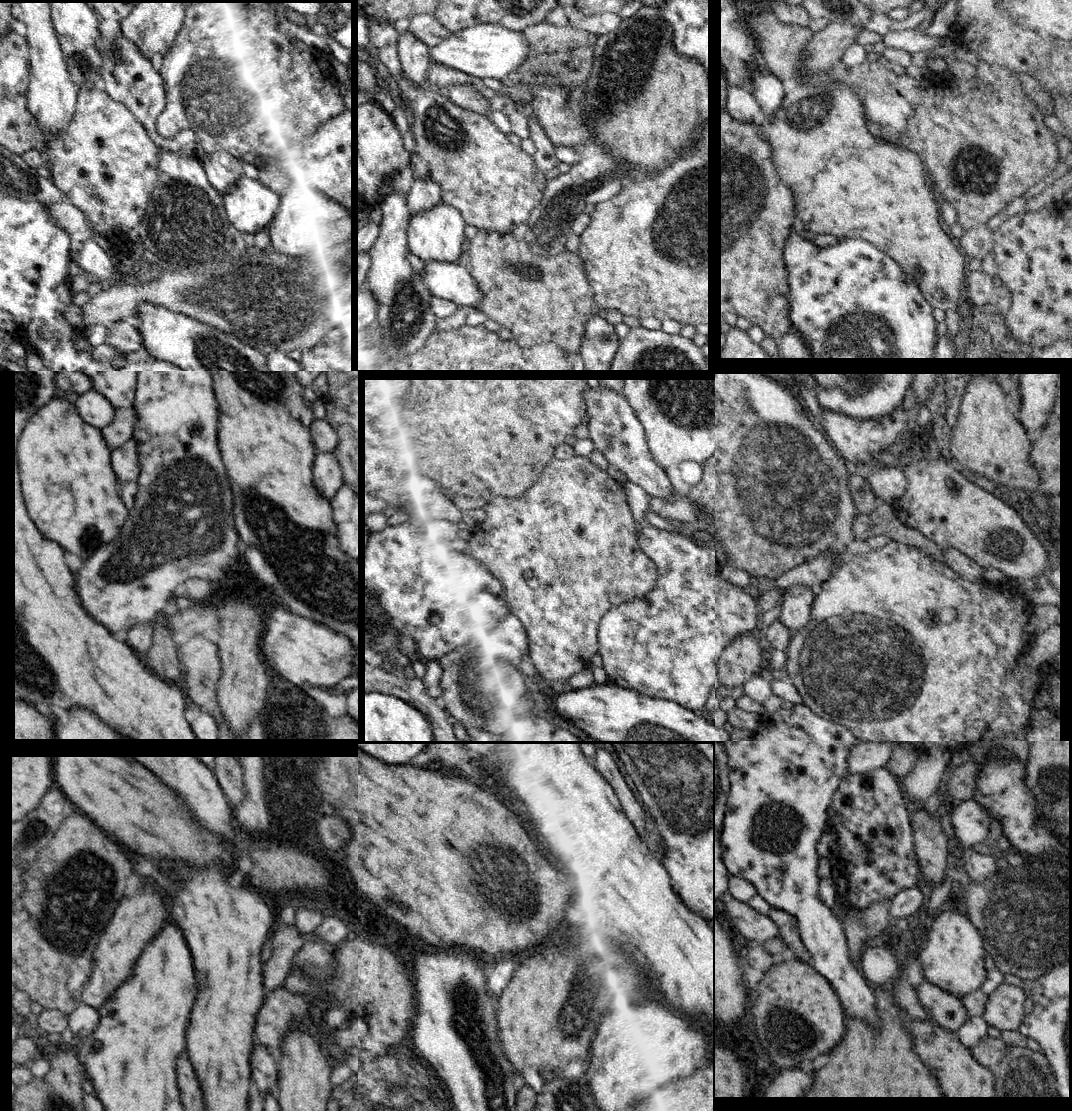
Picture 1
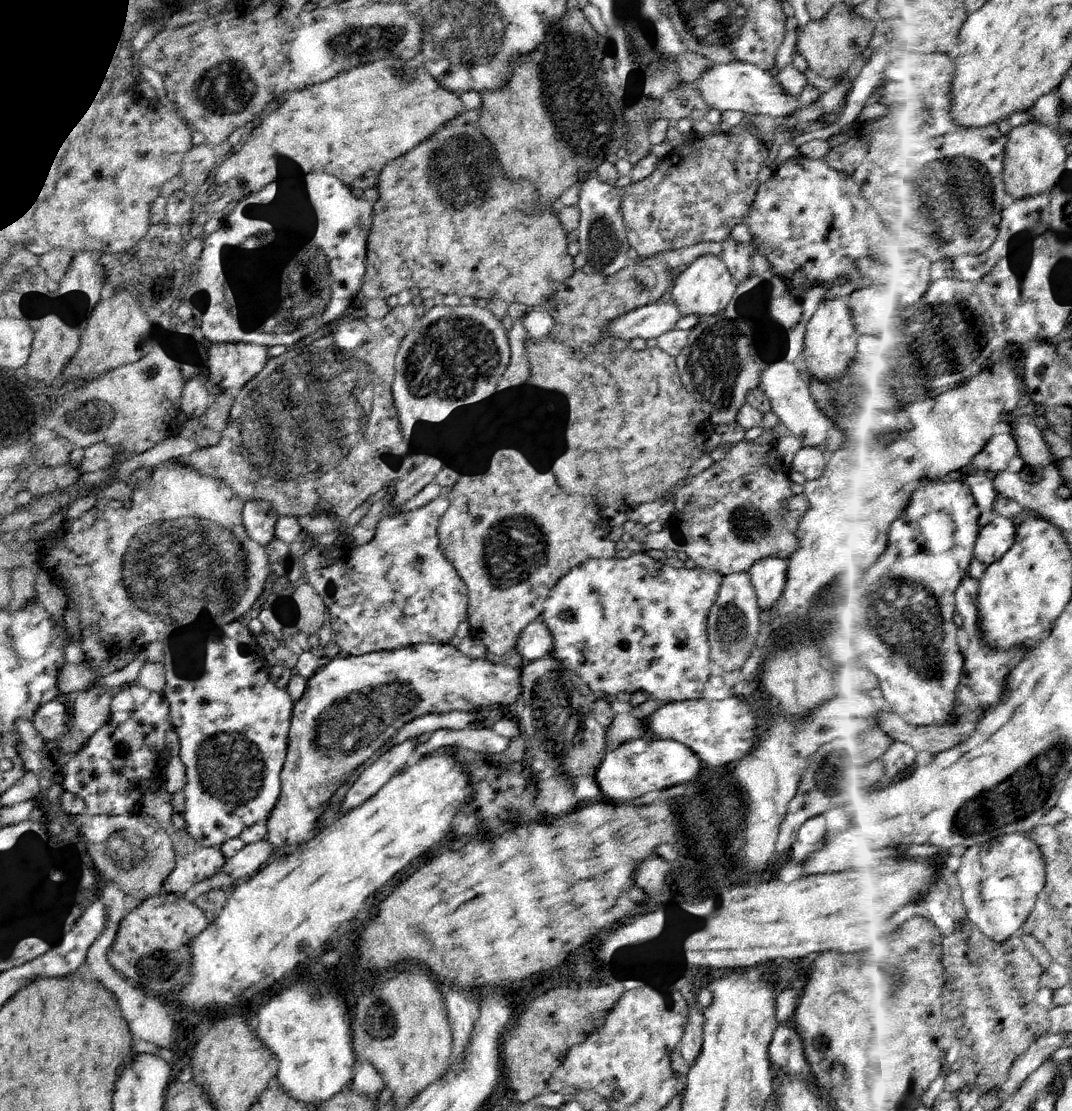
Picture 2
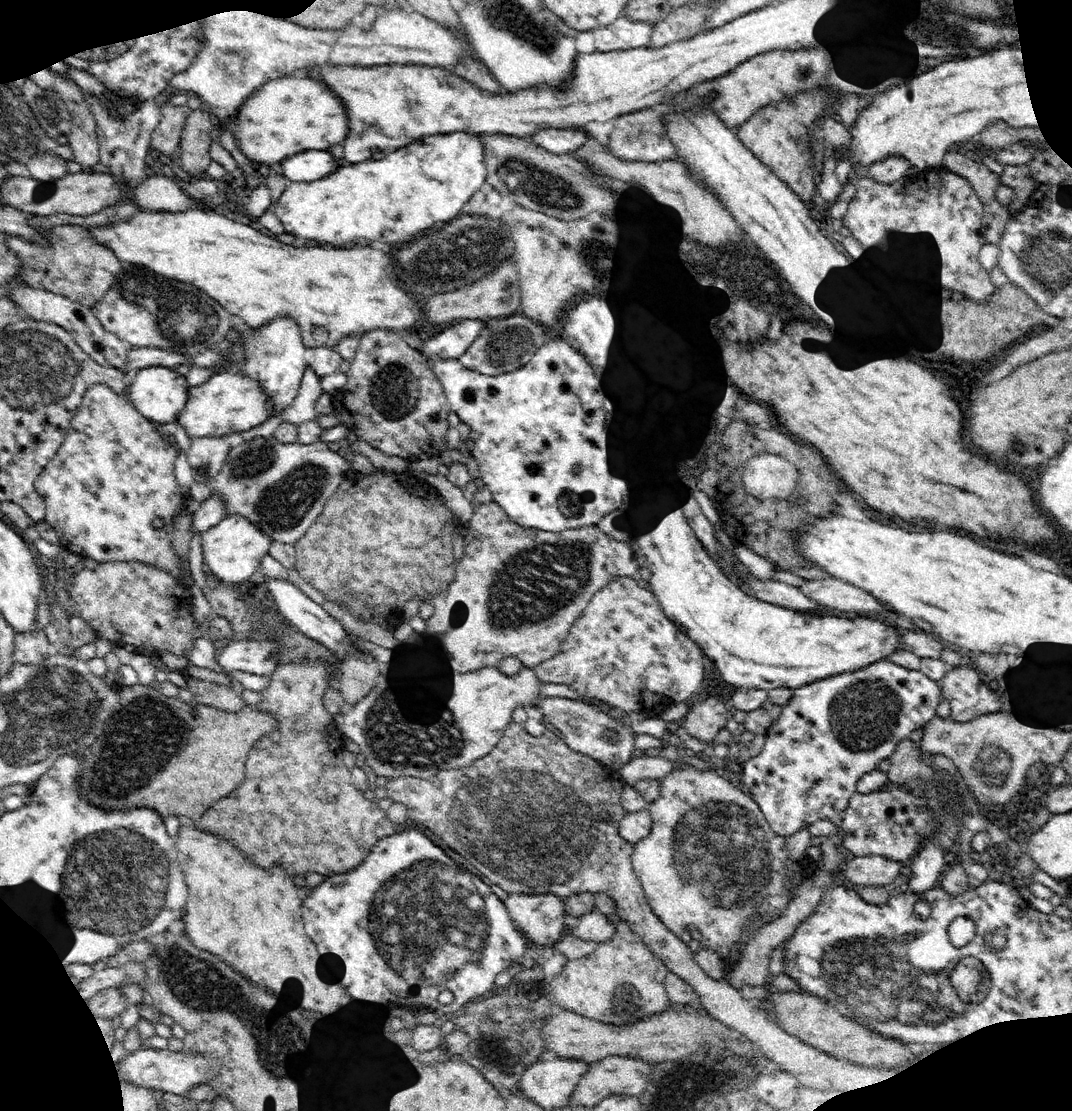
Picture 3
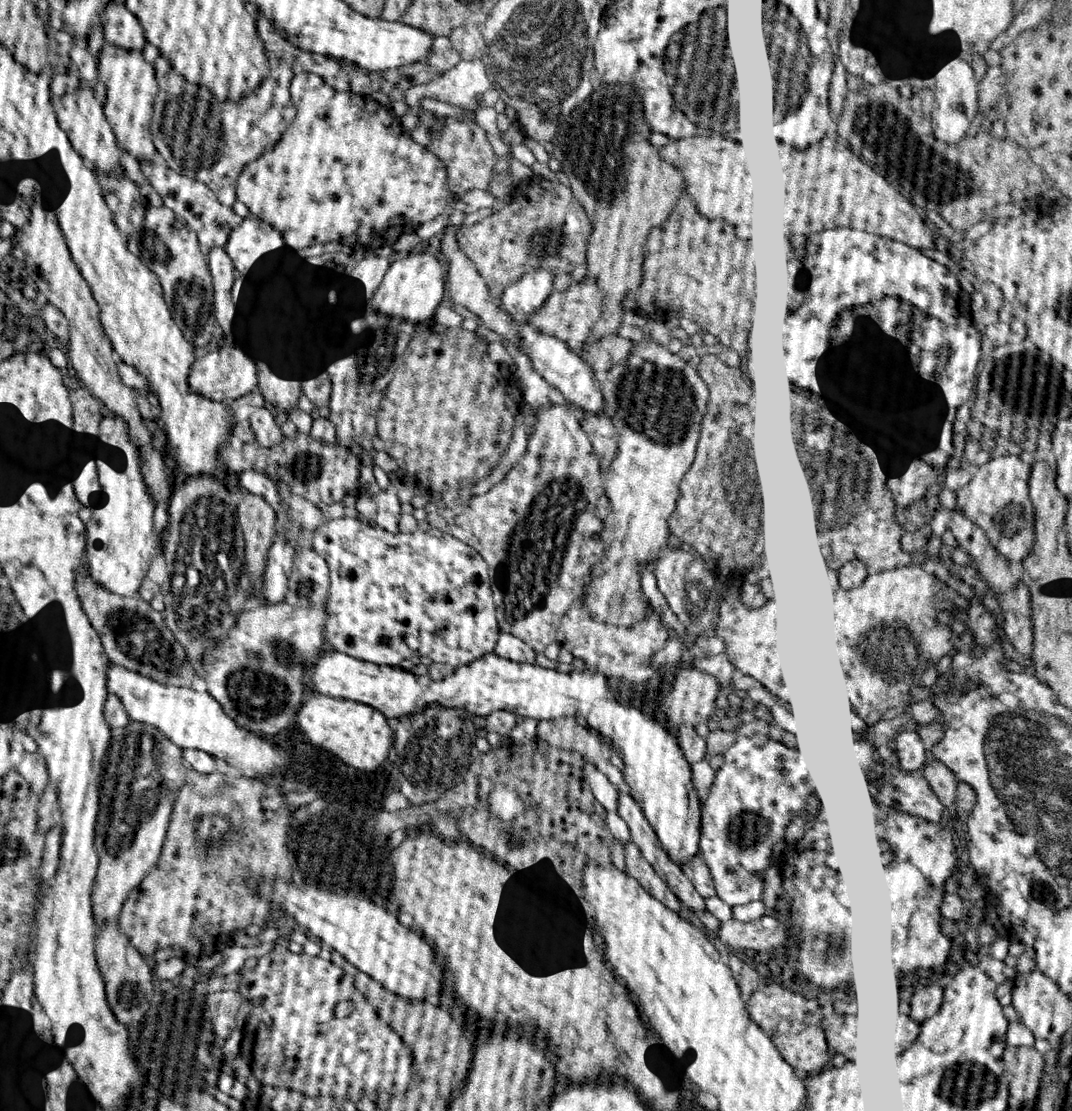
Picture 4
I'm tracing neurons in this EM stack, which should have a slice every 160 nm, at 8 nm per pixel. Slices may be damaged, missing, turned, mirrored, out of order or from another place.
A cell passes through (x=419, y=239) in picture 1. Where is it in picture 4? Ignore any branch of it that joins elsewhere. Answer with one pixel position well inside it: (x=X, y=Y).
(x=409, y=288)

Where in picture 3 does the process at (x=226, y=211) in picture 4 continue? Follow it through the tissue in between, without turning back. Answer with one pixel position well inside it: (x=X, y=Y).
(x=105, y=346)

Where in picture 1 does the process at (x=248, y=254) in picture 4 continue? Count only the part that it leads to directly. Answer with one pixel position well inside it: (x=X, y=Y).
(x=249, y=206)

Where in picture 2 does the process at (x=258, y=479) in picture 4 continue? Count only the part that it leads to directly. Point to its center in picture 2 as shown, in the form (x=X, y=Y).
(x=639, y=625)

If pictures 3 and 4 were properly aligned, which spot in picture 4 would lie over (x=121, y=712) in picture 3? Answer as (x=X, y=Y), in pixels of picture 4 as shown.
(x=562, y=116)

